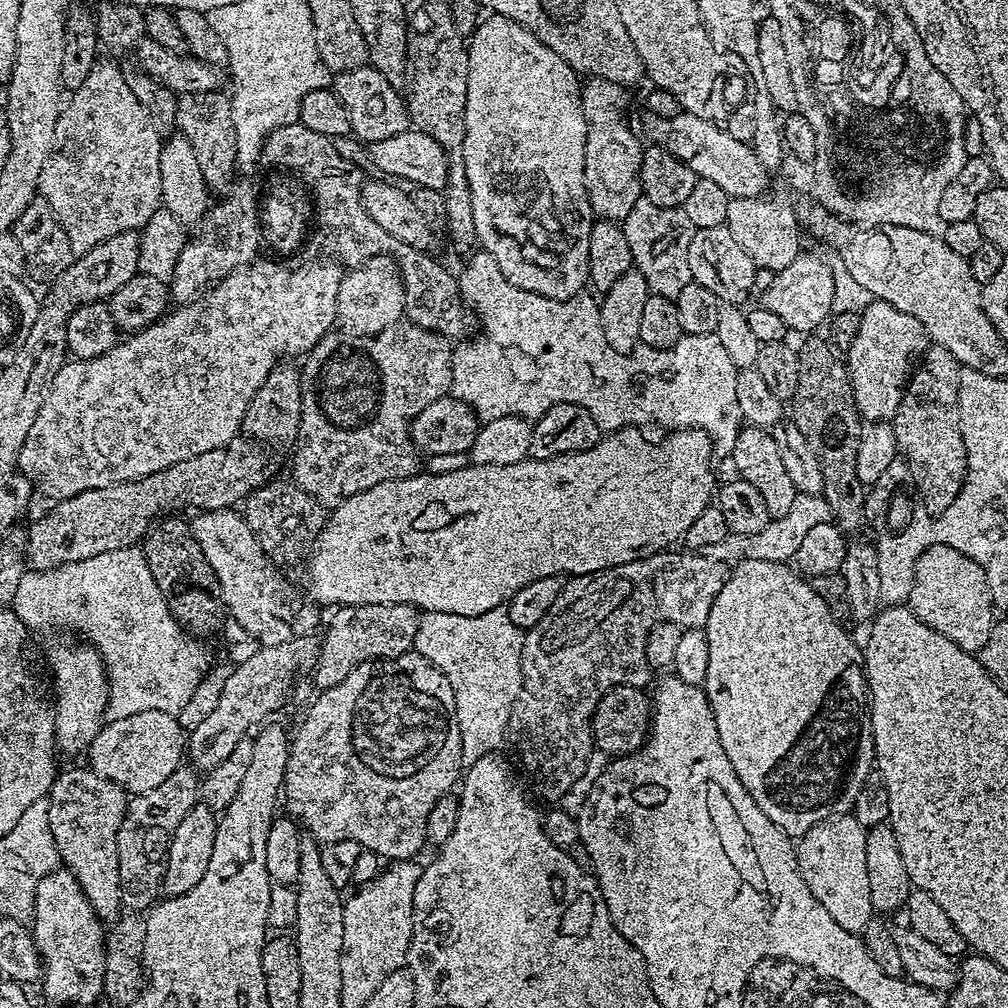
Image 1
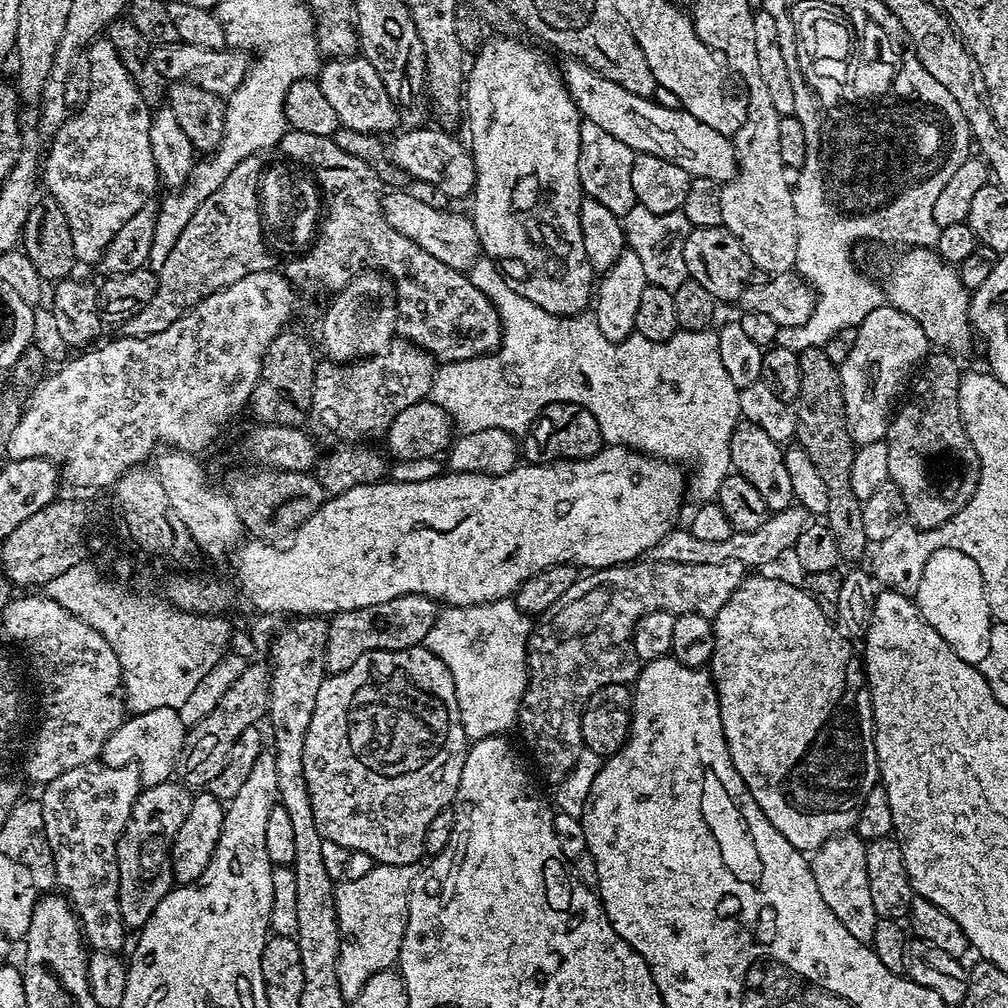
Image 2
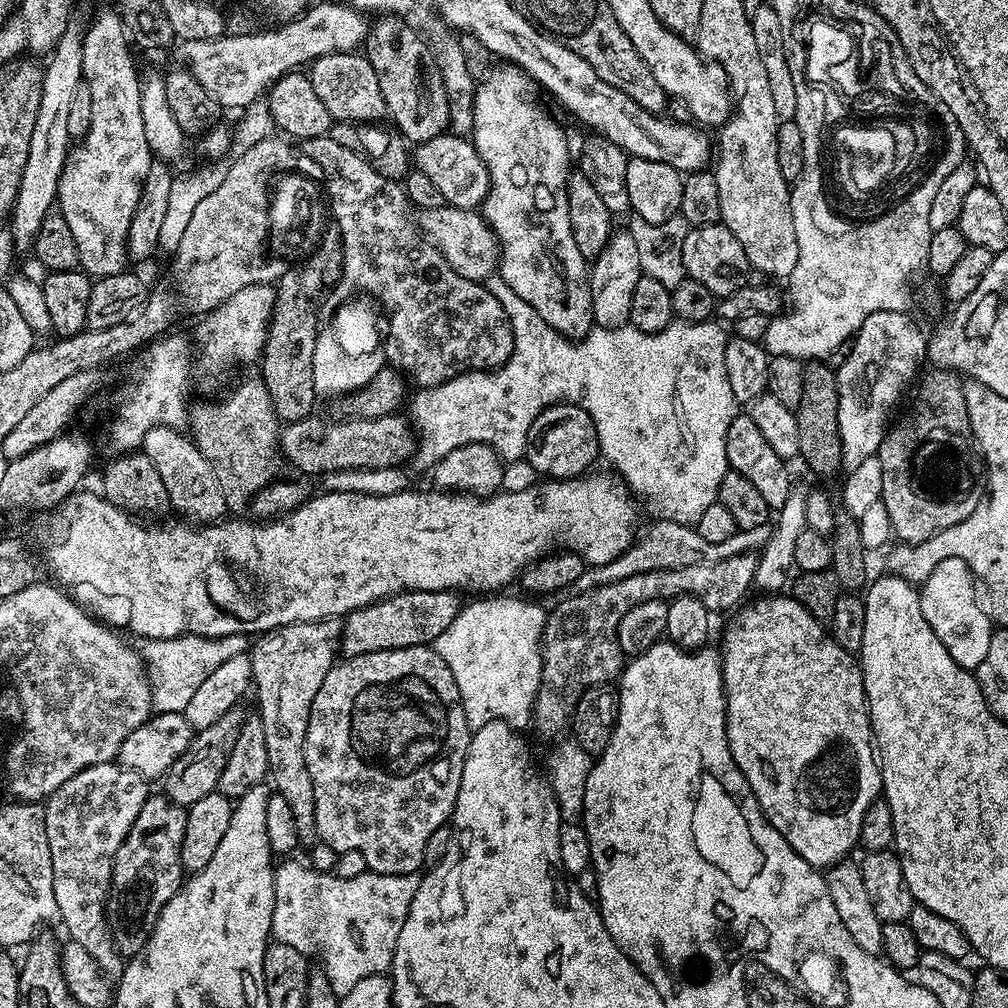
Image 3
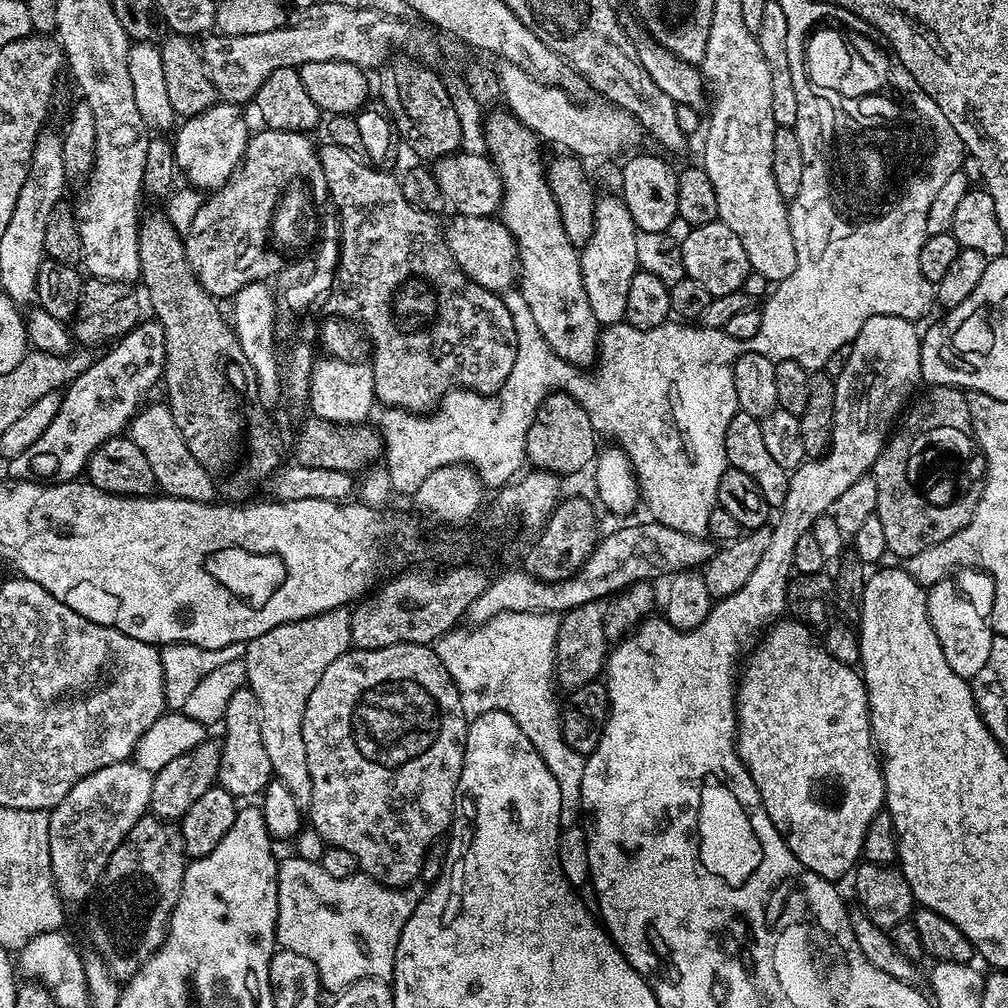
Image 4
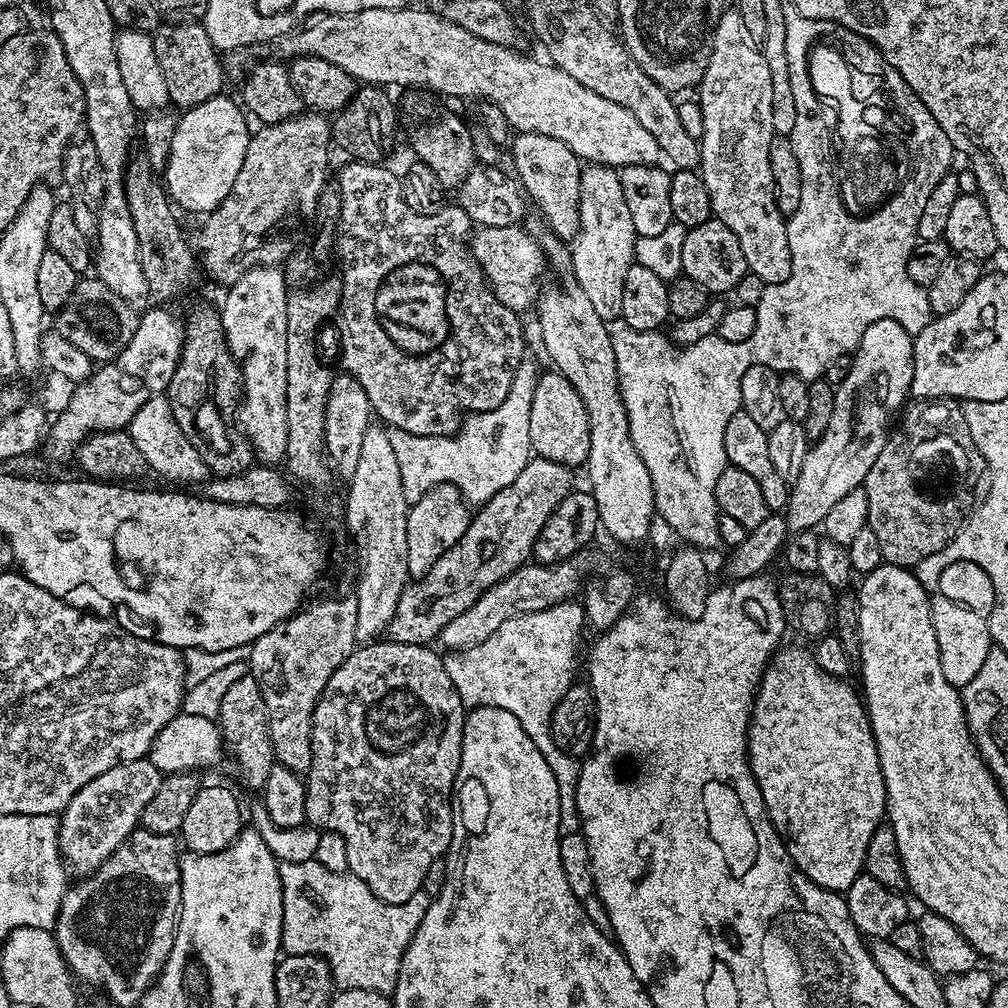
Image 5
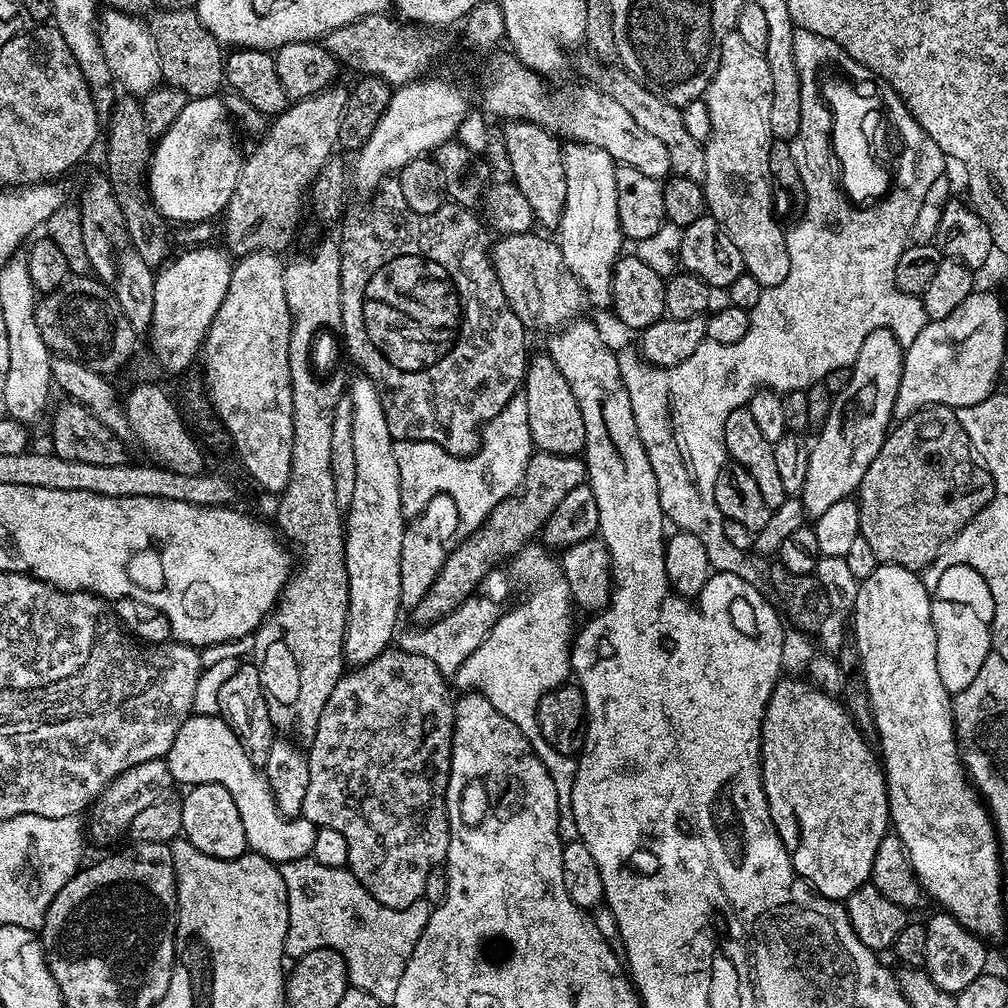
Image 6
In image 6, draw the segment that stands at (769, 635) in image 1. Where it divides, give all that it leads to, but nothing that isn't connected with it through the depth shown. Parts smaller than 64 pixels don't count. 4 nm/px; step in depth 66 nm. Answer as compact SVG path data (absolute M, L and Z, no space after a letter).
M807 679L777 680L774 690L770 694L770 702L766 706L766 714L762 722L762 734L760 735L760 777L764 780L764 793L770 810L770 818L776 827L776 833L782 838L784 845L788 847L788 853L792 855L792 869L797 876L801 876L806 883L811 884L812 889L819 896L828 900L847 901L854 890L858 890L863 884L869 883L872 879L872 867L874 866L874 854L878 854L878 842L889 835L890 817L888 815L888 785L884 783L884 770L877 753L868 744L859 726L852 720L848 709L833 693L823 692L815 684Z

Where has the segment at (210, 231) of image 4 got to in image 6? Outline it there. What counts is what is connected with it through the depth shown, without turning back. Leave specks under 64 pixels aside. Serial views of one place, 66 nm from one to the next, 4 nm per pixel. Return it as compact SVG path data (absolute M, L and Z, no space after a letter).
M333 86L324 88L305 100L289 103L288 107L271 121L272 126L270 124L267 127L268 137L249 156L247 153L243 157L238 174L238 186L234 186L234 194L230 194L228 207L222 213L222 236L224 232L225 240L223 243L233 257L248 256L251 252L261 250L271 250L280 254L283 253L283 248L291 246L292 239L296 236L296 227L300 224L300 207L306 204L306 193L323 164L334 155L347 101L348 88Z

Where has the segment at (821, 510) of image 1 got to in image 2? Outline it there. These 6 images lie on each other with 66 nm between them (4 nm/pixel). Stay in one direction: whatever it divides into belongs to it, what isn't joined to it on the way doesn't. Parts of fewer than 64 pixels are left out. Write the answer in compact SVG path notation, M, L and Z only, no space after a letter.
M793 506L774 512L769 515L758 530L749 532L732 532L726 542L698 542L694 534L687 530L673 530L665 534L662 542L653 546L650 553L653 560L665 560L666 562L682 562L686 566L710 566L718 562L742 562L745 569L756 570L759 564L772 564L784 551L795 549L798 534L809 523L810 517L803 508Z

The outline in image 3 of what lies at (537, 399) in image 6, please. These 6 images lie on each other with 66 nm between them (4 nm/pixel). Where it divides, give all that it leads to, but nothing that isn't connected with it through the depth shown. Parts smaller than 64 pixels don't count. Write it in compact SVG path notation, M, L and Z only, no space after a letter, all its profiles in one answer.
M552 404L543 408L538 418L534 418L534 426L530 426L530 434L524 447L524 456L534 471L541 472L541 477L564 480L581 476L593 467L591 464L596 459L601 459L598 430L594 430L590 414L586 414L586 410L582 410L577 404Z

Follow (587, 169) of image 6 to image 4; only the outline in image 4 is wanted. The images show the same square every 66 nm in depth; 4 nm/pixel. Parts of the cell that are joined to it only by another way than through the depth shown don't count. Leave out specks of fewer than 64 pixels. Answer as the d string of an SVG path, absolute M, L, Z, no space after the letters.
M604 194L597 199L594 210L594 234L580 252L582 282L586 286L586 298L590 298L590 310L601 326L619 324L626 314L626 293L630 290L630 278L640 268L638 262L638 229L630 210L616 194Z

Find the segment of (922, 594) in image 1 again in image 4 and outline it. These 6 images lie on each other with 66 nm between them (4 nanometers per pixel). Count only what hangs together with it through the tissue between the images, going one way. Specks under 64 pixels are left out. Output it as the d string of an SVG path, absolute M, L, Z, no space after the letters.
M941 578L938 583L927 589L928 617L930 626L942 646L942 654L946 654L946 662L950 662L950 670L958 674L963 680L971 681L973 676L986 666L986 658L990 658L992 645L992 625L984 616L948 581Z

